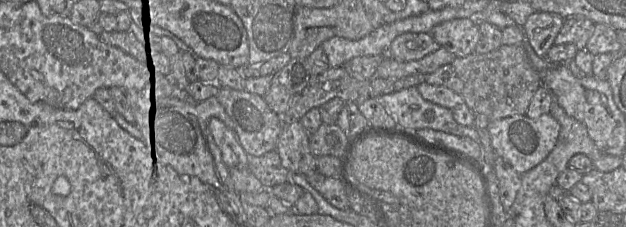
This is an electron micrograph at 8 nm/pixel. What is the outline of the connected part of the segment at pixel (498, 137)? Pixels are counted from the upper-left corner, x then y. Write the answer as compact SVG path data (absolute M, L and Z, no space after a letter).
M543 114L536 119L515 115L490 121L489 133L496 156L505 159L519 174L524 174L540 164L553 150L560 133L560 124L551 114Z

